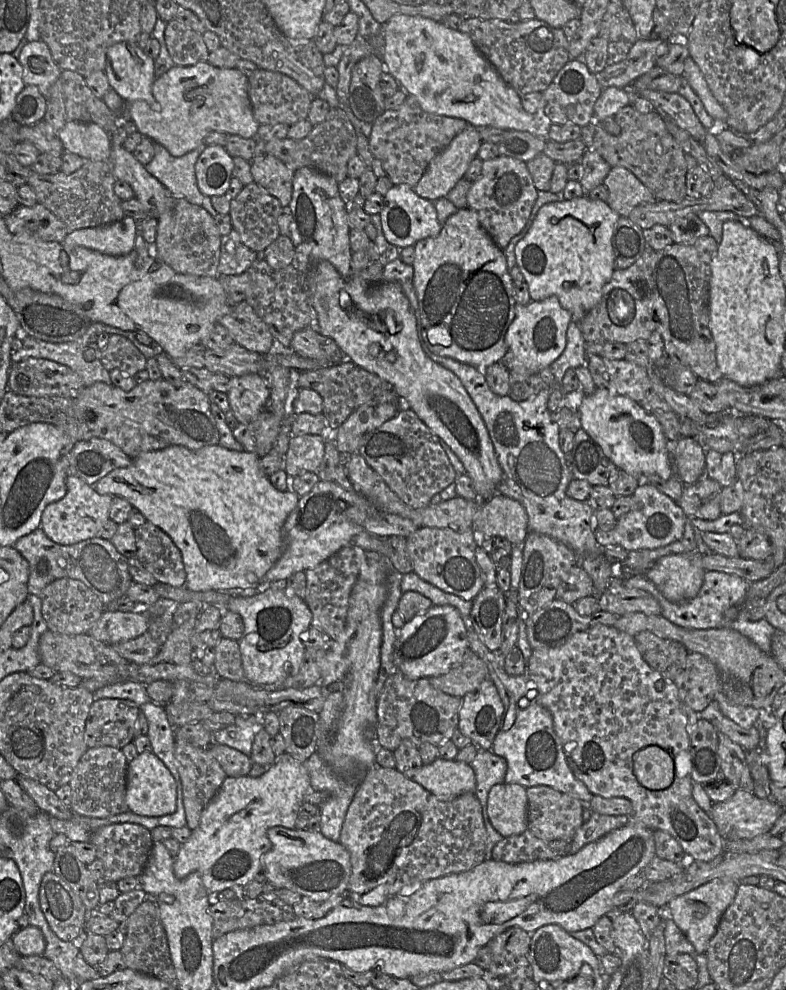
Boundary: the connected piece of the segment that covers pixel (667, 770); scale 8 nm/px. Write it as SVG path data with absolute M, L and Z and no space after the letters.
M648 746L633 758L638 782L649 790L667 789L675 778L675 763L670 753L659 746Z

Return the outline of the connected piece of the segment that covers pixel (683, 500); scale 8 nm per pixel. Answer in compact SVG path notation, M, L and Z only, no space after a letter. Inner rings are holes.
M703 476L692 485L684 485L677 504L689 519L716 520L722 515L722 490L717 481Z

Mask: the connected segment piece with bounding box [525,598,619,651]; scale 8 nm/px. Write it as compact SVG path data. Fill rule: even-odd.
M554 598L540 610L525 617L525 626L532 650L547 651L560 647L574 634L597 624L614 627L618 617L605 610L582 616L574 605Z

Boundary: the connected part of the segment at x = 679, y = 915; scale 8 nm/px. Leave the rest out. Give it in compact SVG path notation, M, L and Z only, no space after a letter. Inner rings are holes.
M714 881L706 883L672 899L666 906L670 909L673 921L692 943L697 953L706 953L709 941L715 934L724 912L736 896L739 883L736 881Z

